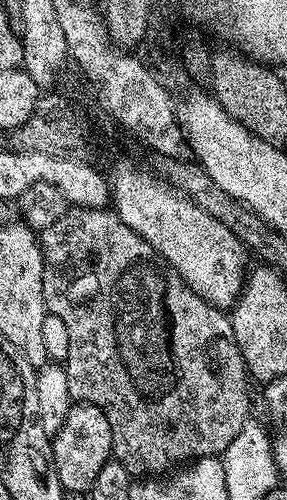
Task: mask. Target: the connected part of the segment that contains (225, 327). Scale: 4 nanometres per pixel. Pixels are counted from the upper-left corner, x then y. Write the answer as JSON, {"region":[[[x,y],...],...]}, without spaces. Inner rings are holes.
{"region":[[[71,206],[64,217],[56,221],[56,225],[48,225],[48,229],[40,232],[40,242],[47,312],[60,317],[64,325],[68,325],[68,357],[64,361],[68,373],[68,393],[71,400],[96,405],[104,413],[104,417],[108,417],[108,425],[112,429],[112,455],[117,463],[124,465],[131,476],[158,477],[187,461],[221,456],[228,445],[232,445],[236,433],[240,433],[240,429],[244,429],[246,422],[252,418],[250,393],[246,389],[246,362],[242,360],[242,354],[236,345],[229,314],[223,308],[213,307],[211,303],[192,293],[190,286],[174,272],[170,263],[164,261],[164,257],[156,253],[156,249],[152,249],[152,245],[148,245],[144,237],[128,229],[128,225],[120,221],[117,213],[106,207]]]}

